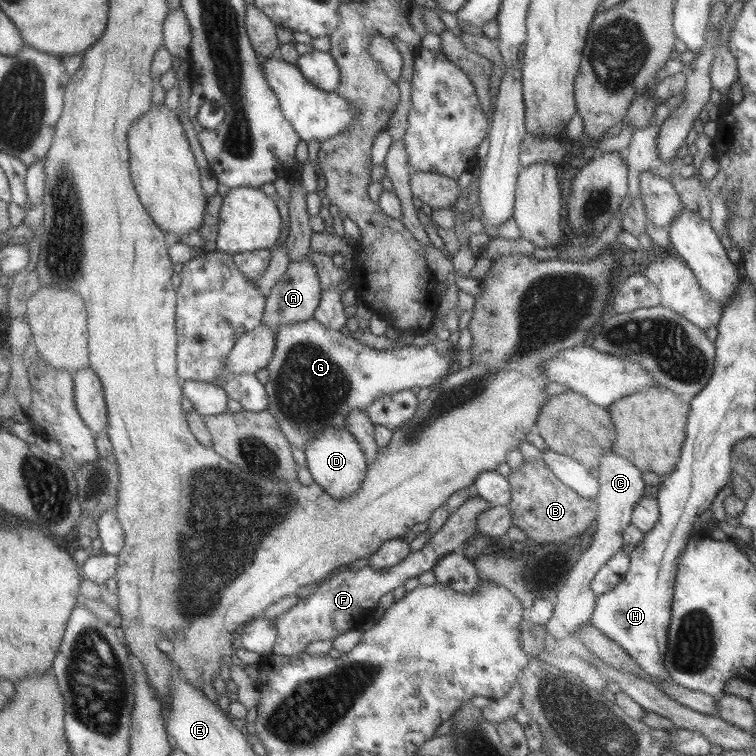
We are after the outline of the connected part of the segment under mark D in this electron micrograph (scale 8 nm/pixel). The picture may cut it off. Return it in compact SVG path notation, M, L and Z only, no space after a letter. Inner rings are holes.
M323 429L304 450L306 468L317 483L331 498L347 498L359 490L366 477L367 464L363 453L351 434L343 429Z

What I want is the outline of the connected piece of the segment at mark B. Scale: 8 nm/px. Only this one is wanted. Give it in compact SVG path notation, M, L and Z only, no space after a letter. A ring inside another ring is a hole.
M537 456L535 461L524 461L521 466L511 471L507 478L510 486L510 499L507 508L510 510L511 524L517 526L528 539L536 543L560 543L567 540L570 536L581 534L591 521L596 518L598 508L593 498L581 498L576 492L573 492L563 482L557 480L557 477L550 471L544 460Z

